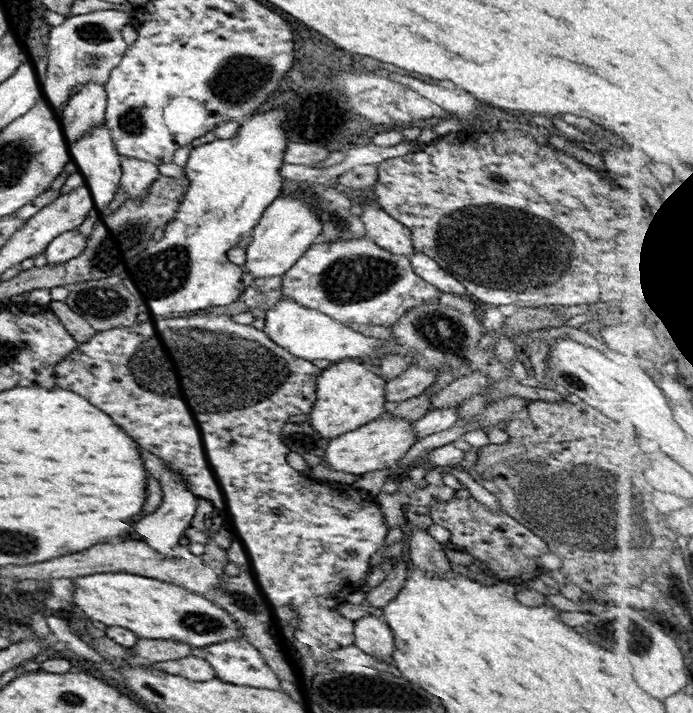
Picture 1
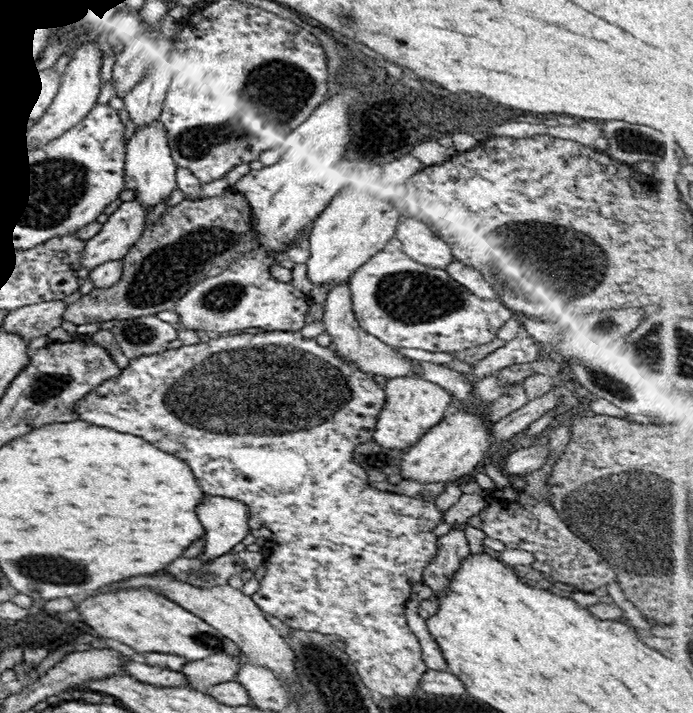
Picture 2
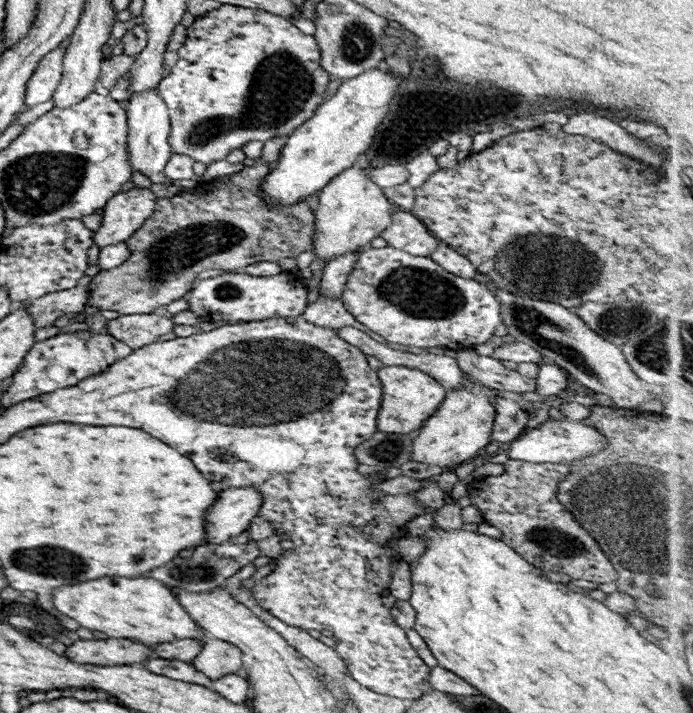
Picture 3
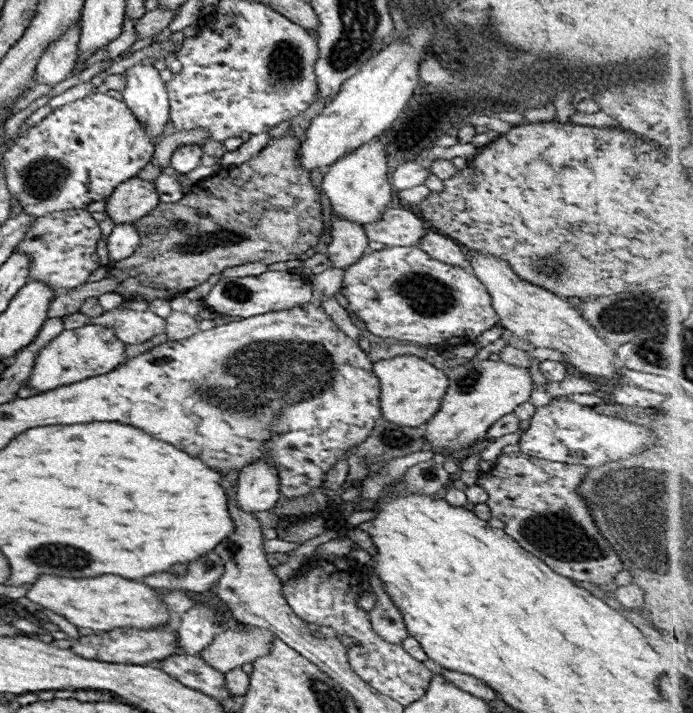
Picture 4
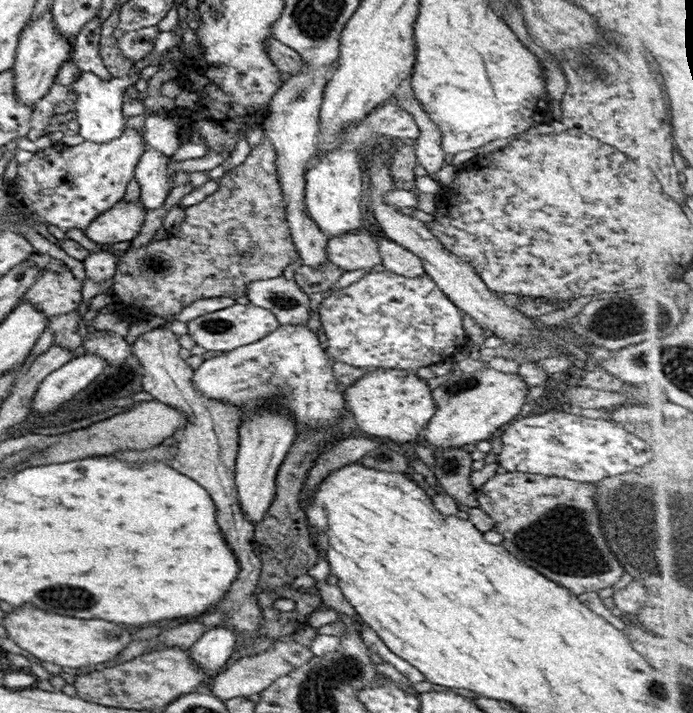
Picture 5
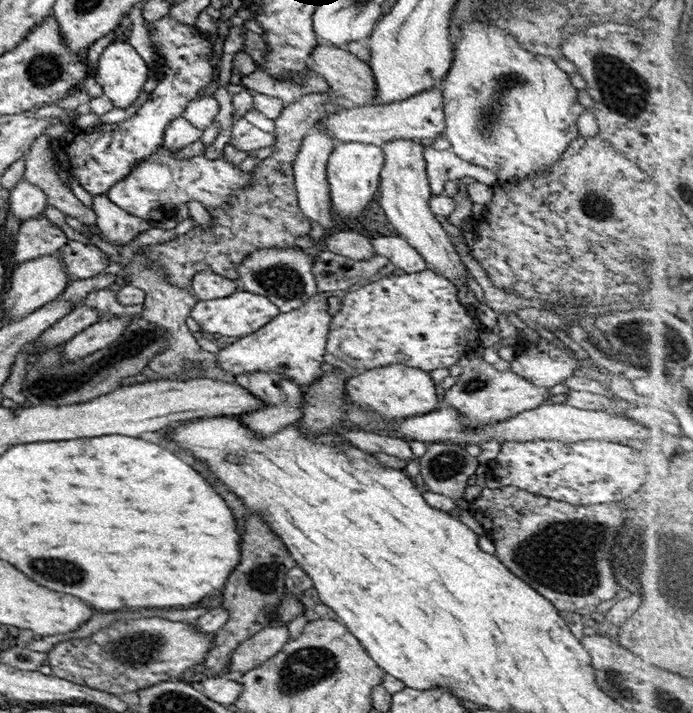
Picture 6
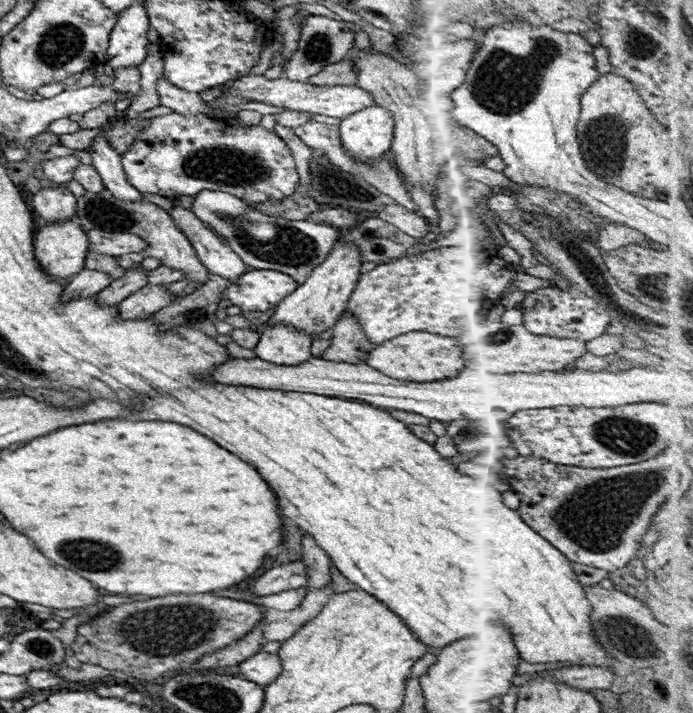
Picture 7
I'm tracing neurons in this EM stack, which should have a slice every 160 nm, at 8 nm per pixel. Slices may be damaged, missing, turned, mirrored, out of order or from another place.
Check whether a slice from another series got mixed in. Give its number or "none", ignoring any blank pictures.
none

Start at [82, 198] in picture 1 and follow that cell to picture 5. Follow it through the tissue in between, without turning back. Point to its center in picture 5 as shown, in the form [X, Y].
[122, 223]

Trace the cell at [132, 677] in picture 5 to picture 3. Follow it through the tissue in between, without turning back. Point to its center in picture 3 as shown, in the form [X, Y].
[84, 652]

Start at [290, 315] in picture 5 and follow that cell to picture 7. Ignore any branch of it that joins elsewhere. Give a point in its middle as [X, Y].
[267, 243]

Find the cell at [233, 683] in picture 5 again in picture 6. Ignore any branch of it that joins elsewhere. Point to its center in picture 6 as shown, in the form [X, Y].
[264, 646]

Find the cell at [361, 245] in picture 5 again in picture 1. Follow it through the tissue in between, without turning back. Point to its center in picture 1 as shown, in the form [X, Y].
[382, 230]

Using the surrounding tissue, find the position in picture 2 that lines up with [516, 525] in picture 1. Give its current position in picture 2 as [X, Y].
[572, 545]

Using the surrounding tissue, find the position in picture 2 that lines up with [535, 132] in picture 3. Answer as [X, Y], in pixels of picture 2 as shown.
[530, 128]

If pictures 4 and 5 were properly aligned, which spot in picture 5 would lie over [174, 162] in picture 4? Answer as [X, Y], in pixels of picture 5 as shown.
[143, 202]

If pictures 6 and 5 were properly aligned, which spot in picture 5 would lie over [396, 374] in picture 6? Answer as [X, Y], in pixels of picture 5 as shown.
[393, 370]

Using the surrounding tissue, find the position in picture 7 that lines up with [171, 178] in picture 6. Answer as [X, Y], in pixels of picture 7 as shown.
[183, 160]

